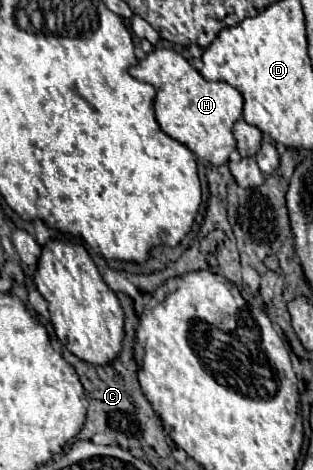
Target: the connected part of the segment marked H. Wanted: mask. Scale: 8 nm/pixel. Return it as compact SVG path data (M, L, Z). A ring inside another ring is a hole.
M166 48L150 52L128 72L132 78L156 88L154 114L162 132L214 166L222 166L230 160L230 154L236 150L232 126L242 116L242 94L234 86L228 82L206 82L186 58Z

